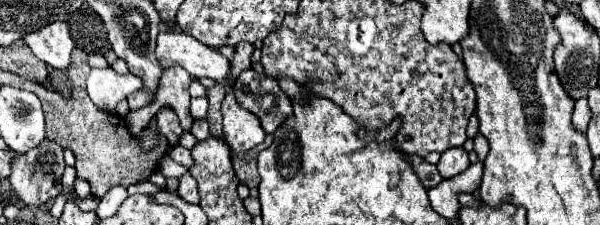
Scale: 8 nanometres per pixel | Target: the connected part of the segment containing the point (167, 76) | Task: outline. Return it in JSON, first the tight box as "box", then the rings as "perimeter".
{"box":[154,67,194,131],"perimeter":[[[182,67],[164,69],[160,77],[160,85],[158,85],[158,95],[154,101],[158,107],[170,105],[176,111],[184,131],[188,131],[194,123],[190,115],[190,93],[188,93],[190,81],[192,77]]]}

